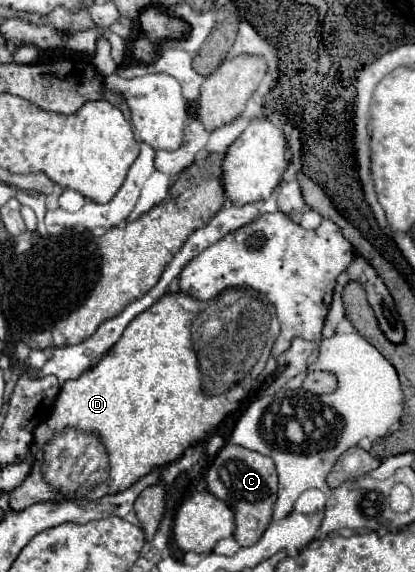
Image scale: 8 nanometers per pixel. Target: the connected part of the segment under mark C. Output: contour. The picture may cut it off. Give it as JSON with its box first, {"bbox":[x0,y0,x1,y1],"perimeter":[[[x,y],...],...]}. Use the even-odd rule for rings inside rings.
{"bbox":[207,443,277,545],"perimeter":[[[227,443],[215,457],[213,465],[207,471],[207,487],[213,495],[217,495],[221,501],[225,501],[235,511],[235,539],[243,545],[255,545],[261,535],[265,533],[273,505],[277,499],[277,473],[275,463],[261,453],[255,453],[251,449],[245,449],[241,445]]]}

